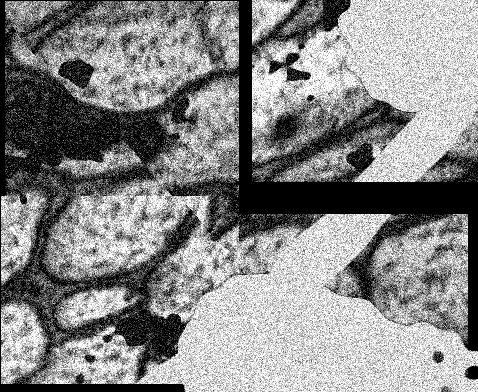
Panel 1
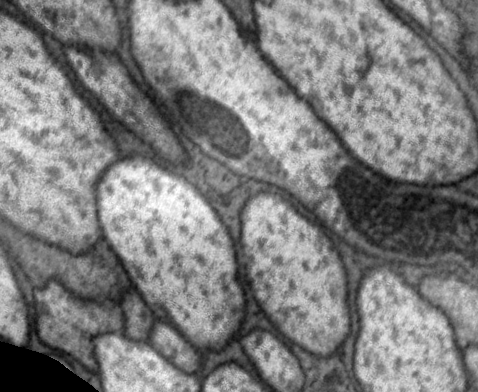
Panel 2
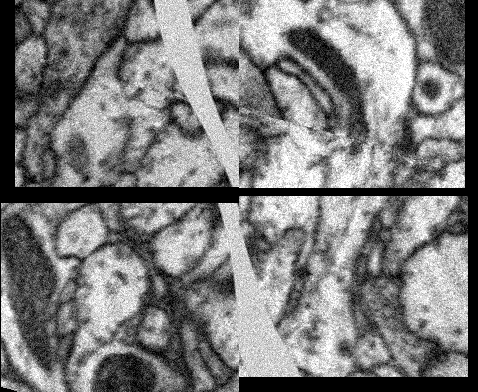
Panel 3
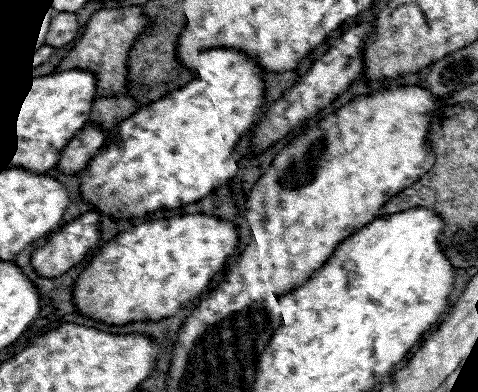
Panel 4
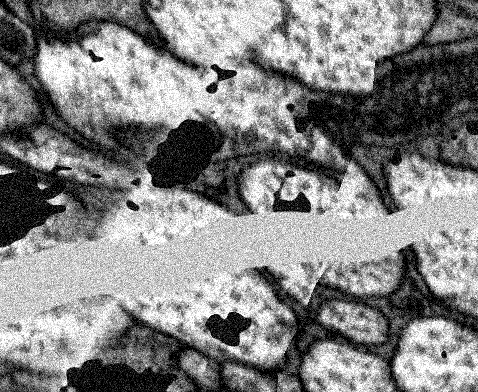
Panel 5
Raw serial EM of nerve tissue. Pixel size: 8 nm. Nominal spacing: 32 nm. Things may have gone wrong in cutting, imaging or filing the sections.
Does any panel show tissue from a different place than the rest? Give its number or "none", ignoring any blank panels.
3

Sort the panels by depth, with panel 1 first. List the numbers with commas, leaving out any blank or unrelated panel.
1, 4, 2, 5

